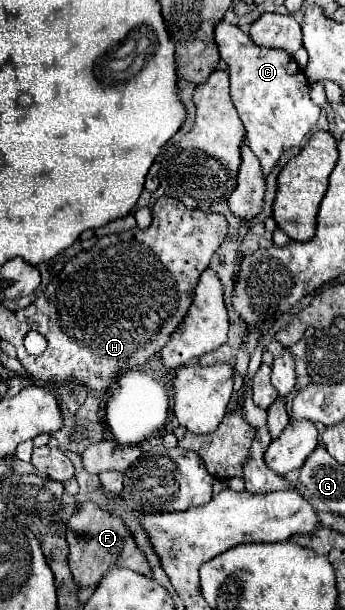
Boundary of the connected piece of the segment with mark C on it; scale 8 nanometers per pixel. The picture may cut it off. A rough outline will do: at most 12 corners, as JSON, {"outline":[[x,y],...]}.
{"outline":[[221,20],[231,102],[269,176],[317,124],[285,50]]}

